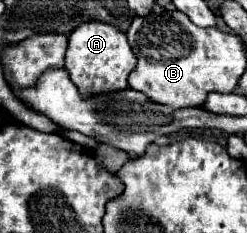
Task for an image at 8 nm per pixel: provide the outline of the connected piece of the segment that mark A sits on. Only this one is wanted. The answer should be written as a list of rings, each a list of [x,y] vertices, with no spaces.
[[[89,20],[79,24],[69,34],[69,48],[65,54],[65,68],[71,76],[71,82],[77,84],[79,92],[83,96],[91,96],[97,92],[113,92],[113,90],[123,90],[127,86],[127,76],[135,68],[135,54],[127,42],[127,36],[111,26],[103,24],[99,20]]]

